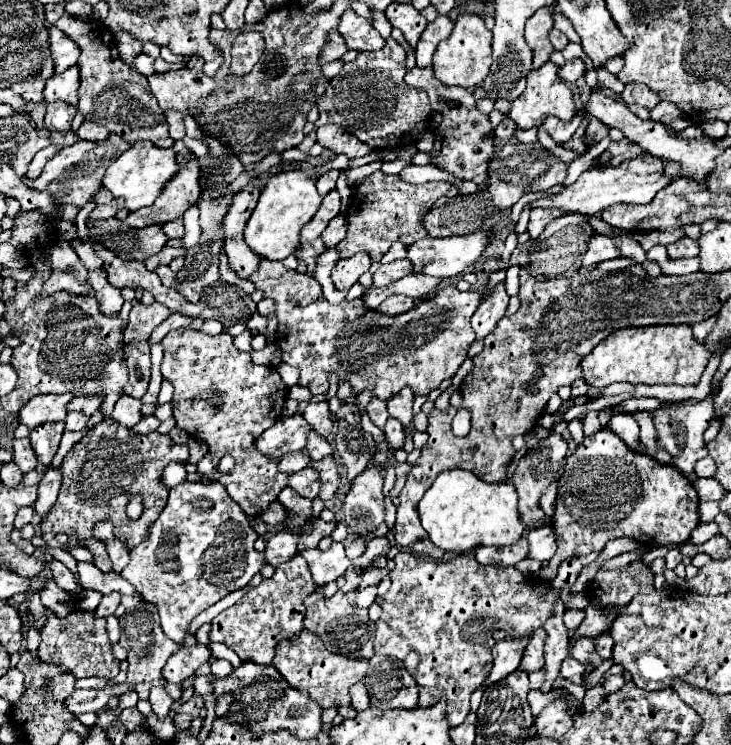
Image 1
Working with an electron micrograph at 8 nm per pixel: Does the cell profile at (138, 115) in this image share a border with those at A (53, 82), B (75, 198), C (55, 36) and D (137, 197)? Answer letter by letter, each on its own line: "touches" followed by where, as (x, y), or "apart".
A: touches (78, 84)
B: touches (120, 137)
C: touches (72, 40)
D: touches (152, 144)

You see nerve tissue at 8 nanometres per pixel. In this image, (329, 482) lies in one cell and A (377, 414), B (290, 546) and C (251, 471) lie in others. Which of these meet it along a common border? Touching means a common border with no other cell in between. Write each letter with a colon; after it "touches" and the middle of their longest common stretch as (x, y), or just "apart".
A: apart
B: apart
C: apart

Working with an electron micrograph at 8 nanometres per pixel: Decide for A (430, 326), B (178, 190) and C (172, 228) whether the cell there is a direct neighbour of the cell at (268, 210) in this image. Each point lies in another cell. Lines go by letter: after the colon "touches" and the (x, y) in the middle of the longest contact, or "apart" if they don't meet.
A: touches (271, 259)
B: apart
C: apart

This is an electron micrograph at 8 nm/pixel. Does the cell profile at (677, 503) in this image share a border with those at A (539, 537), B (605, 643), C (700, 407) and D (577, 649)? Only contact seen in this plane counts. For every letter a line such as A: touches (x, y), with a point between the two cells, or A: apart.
A: touches (555, 542)
B: apart
C: touches (681, 471)
D: apart

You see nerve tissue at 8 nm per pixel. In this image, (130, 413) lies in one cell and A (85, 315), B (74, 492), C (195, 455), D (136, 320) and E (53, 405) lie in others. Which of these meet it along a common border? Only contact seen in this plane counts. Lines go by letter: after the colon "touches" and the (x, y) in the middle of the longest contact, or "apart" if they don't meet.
A: touches (114, 406)
B: touches (120, 423)
C: apart
D: touches (132, 396)
E: apart

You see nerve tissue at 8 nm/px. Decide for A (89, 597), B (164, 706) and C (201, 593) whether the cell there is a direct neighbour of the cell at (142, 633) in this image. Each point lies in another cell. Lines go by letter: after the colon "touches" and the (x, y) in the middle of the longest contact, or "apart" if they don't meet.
A: apart
B: touches (153, 688)
C: touches (160, 623)

